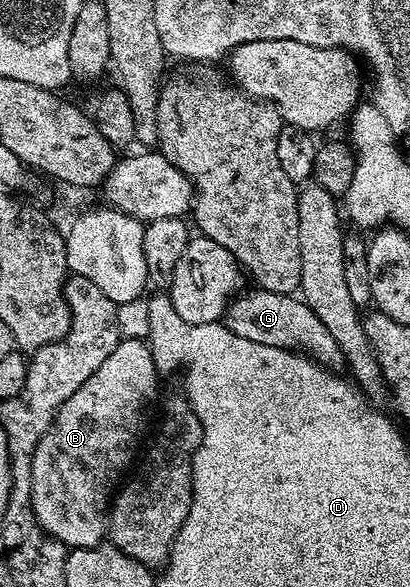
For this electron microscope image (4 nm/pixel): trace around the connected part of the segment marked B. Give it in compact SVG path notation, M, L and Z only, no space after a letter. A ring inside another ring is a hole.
M120 339L113 354L109 354L99 369L61 405L51 429L43 435L37 446L35 481L31 483L35 517L47 535L61 541L68 549L92 548L94 544L104 543L113 493L124 479L123 471L135 456L139 419L147 403L154 398L155 387L159 384L159 372L155 369L155 356L151 351L152 345L142 339Z

